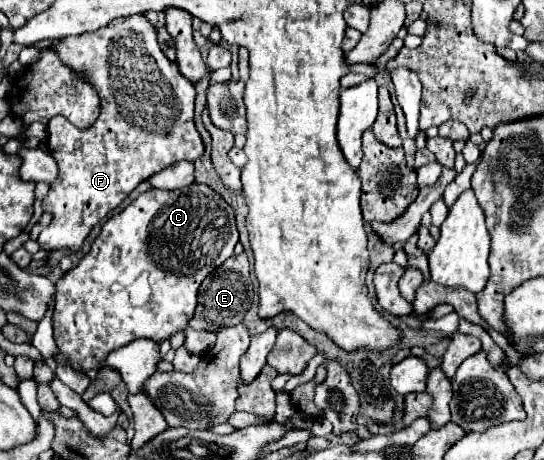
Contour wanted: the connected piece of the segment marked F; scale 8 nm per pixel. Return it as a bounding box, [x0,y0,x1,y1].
[38,16,204,252]

